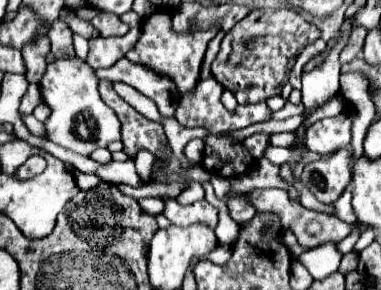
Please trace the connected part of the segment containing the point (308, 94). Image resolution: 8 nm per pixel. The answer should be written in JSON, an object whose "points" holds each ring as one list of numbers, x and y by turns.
{"points":[[345,20,343,26,341,26,341,38,333,46,333,50,327,54,327,58,321,64,317,64,313,70,303,72,301,94,303,94,303,104,305,104,305,118,311,114,313,108,325,104,331,96,337,94,339,72,341,72,339,54,345,48,345,42,349,40,349,34,351,34,351,22]]}

